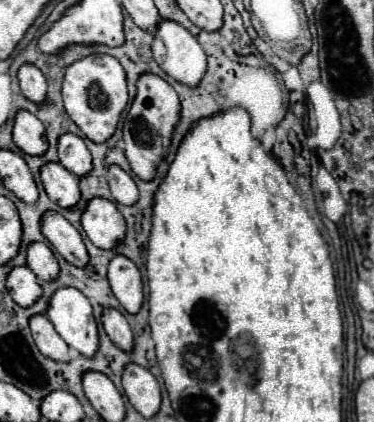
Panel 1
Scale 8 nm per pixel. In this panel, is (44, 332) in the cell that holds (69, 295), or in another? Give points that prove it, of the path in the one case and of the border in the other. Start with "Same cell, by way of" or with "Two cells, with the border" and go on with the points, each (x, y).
Two cells, with the border (45, 314), (48, 321), (52, 323), (54, 329), (58, 332), (58, 335), (68, 345)

